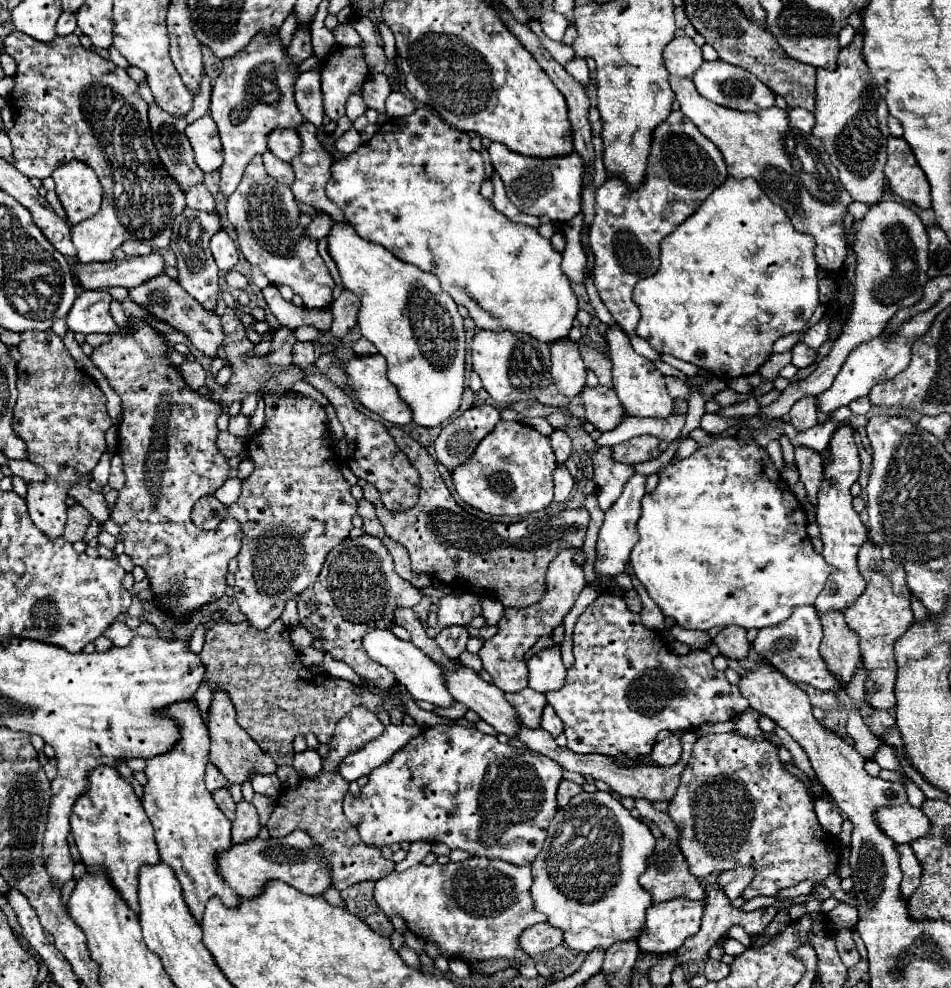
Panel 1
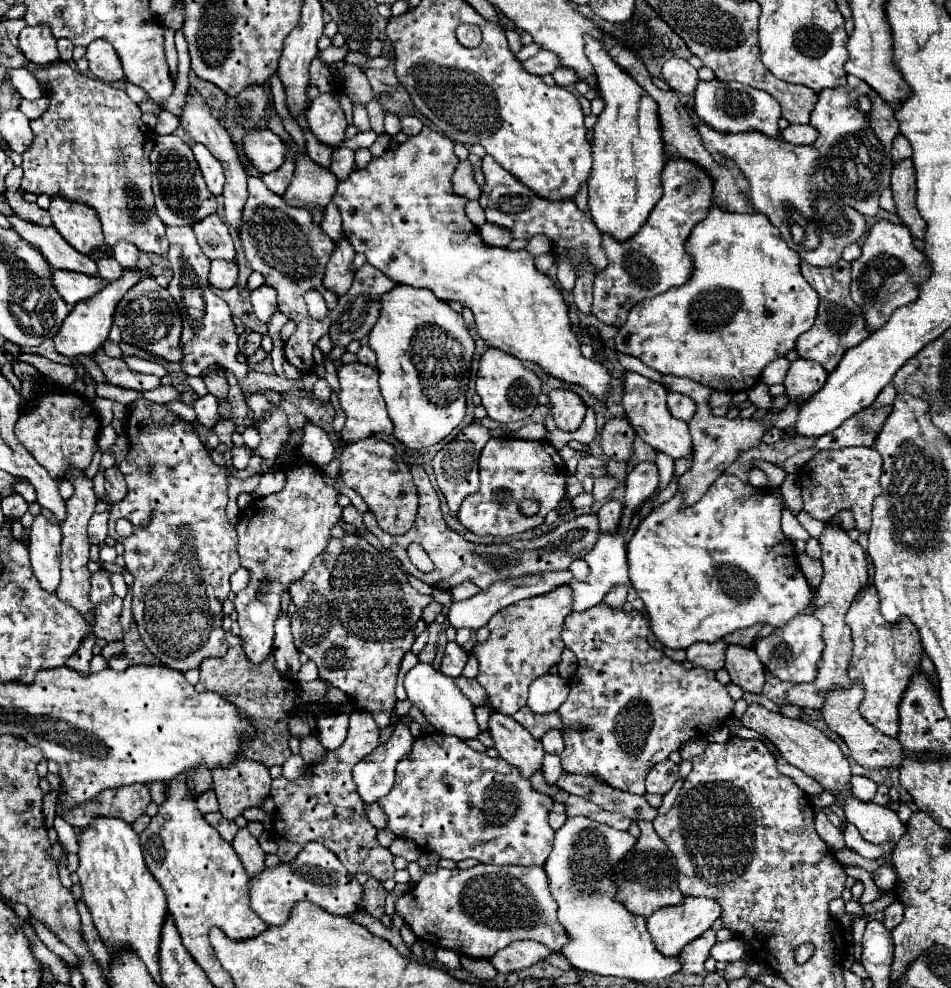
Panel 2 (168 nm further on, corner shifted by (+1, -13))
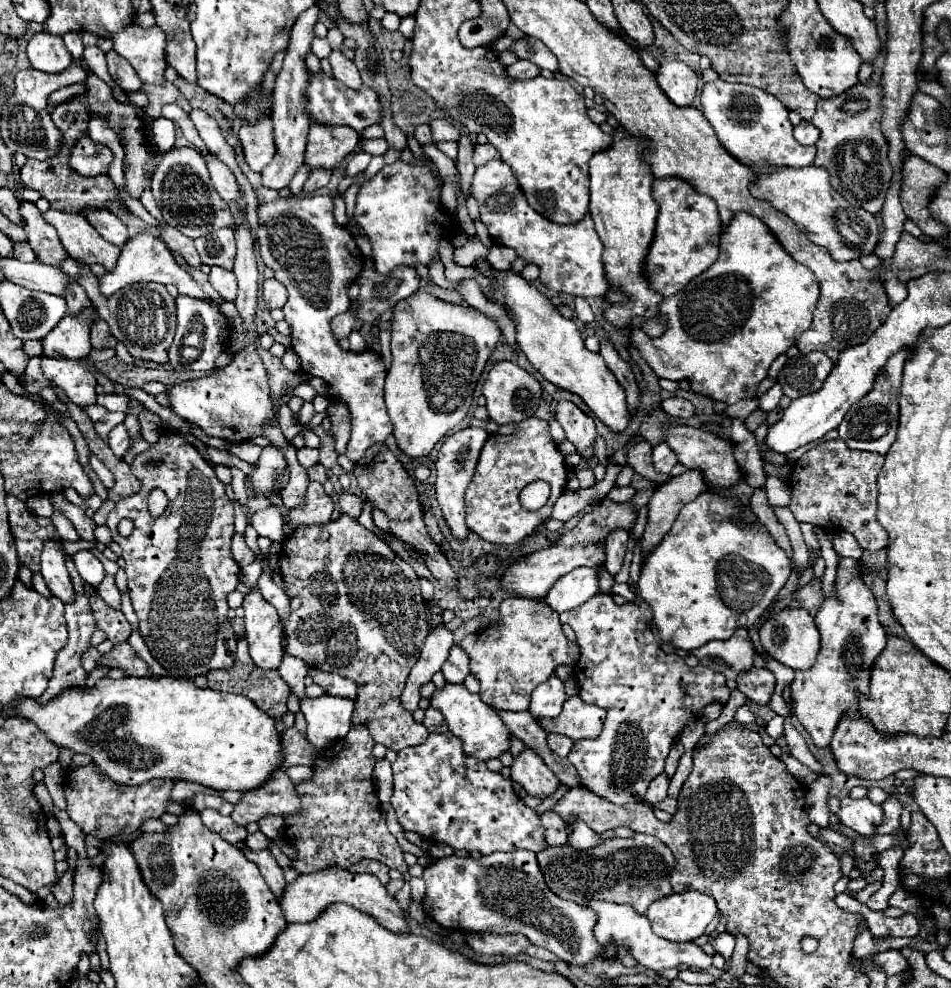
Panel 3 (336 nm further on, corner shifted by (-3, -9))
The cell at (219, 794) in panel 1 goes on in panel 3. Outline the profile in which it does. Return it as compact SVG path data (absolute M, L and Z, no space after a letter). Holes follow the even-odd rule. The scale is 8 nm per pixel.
M215 809L201 811L199 815L201 815L203 825L209 827L211 831L215 831L217 835L221 835L227 843L237 843L237 841L247 839L247 831L243 827L239 827L231 817L225 817L225 815L217 813Z

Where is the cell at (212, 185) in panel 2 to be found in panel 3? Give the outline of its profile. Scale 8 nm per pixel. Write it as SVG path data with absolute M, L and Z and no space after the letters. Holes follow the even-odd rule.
M209 155L209 161L207 161L207 167L209 167L209 173L211 173L211 181L213 181L213 187L215 191L221 195L221 199L233 203L241 197L241 191L239 191L239 185L233 177L233 173L229 171L227 165L223 165L217 155Z

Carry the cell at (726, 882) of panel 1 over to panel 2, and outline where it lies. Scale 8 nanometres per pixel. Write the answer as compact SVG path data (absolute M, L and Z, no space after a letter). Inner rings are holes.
M685 897L683 905L677 905L677 907L663 907L659 911L655 911L649 919L647 919L647 931L651 933L651 939L657 947L657 951L665 957L675 957L679 955L679 951L695 941L699 935L703 935L711 925L713 921L721 915L721 907L713 901L713 899L707 899L707 897Z

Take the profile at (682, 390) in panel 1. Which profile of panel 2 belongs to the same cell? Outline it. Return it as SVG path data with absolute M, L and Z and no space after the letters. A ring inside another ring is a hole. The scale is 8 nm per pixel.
M669 393L667 397L667 405L673 417L681 419L681 421L689 421L695 415L695 401L687 395L681 393Z

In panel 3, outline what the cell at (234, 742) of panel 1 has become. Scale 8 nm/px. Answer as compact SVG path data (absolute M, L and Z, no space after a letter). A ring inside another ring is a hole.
M277 771L263 787L243 793L243 799L235 805L231 819L245 827L247 823L259 821L267 815L295 815L299 813L299 795L295 795L295 783L285 775L285 771Z

